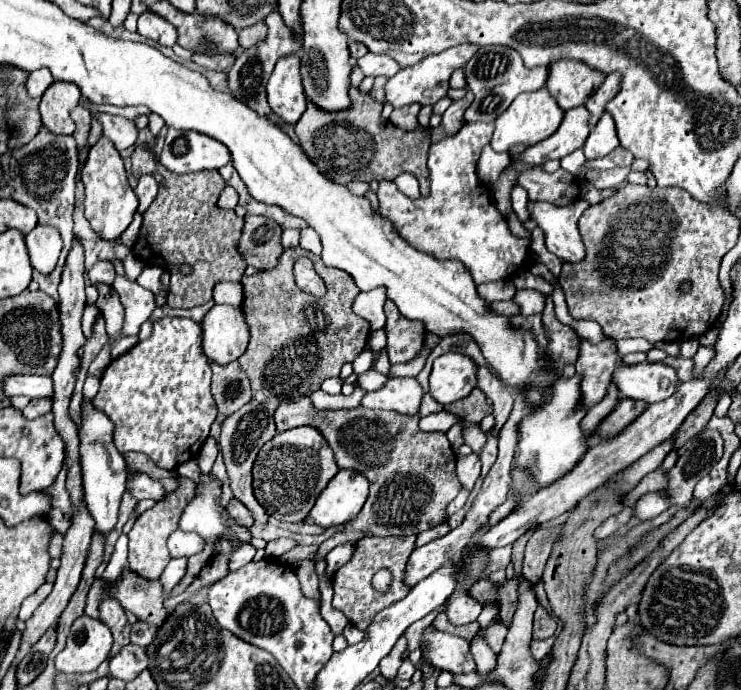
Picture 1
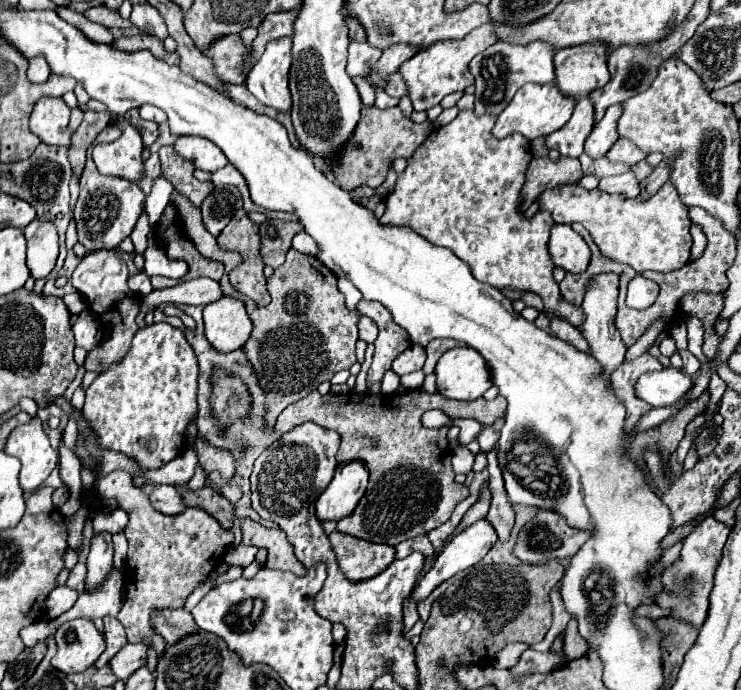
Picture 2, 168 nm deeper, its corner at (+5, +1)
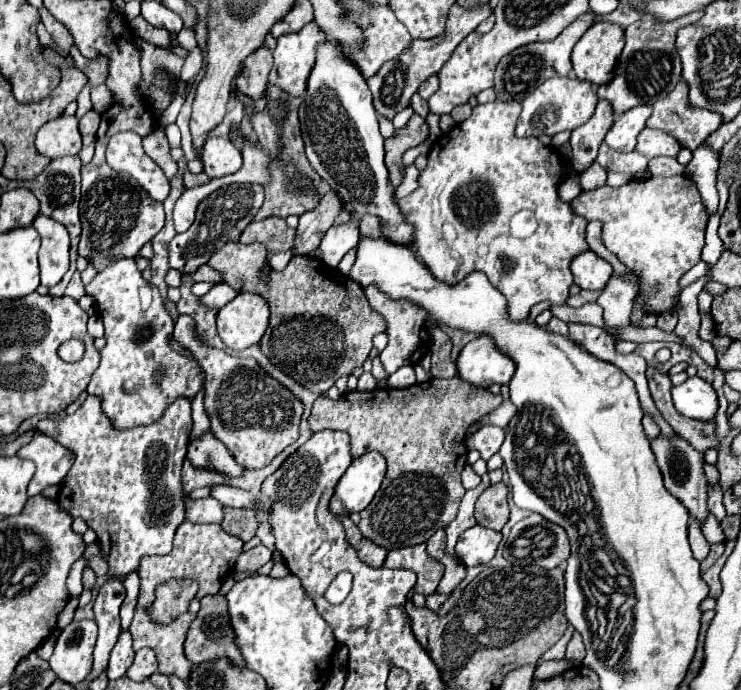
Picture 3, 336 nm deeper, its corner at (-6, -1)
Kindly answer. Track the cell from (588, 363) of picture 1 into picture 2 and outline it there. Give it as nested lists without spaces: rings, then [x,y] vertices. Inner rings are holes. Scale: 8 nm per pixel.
[[[604,274],[604,276],[598,276],[594,280],[594,284],[590,286],[590,290],[586,292],[584,302],[582,302],[582,308],[586,312],[586,322],[584,322],[582,334],[584,334],[584,338],[588,340],[588,344],[592,348],[590,354],[596,360],[600,360],[600,364],[604,368],[604,376],[610,376],[612,370],[616,366],[620,366],[620,362],[624,360],[624,354],[626,354],[626,346],[620,342],[620,334],[614,326],[616,300],[618,300],[618,280],[612,274]]]

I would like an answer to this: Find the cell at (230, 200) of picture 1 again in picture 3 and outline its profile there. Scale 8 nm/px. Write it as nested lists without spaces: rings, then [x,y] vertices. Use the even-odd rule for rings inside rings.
[[[231,184],[215,190],[199,202],[199,210],[191,228],[177,234],[169,244],[169,266],[179,272],[195,272],[209,256],[227,242],[237,242],[245,226],[255,218],[263,204],[263,188],[259,184]]]

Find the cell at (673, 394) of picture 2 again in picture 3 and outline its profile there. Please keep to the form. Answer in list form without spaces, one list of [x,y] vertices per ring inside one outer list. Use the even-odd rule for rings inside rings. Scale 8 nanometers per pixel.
[[[691,376],[683,384],[673,386],[671,400],[679,414],[693,420],[711,420],[719,406],[713,386],[699,376]]]

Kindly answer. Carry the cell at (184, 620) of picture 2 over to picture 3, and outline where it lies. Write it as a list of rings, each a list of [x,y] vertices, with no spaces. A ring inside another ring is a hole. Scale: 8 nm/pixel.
[[[213,594],[213,596],[203,596],[201,598],[201,610],[197,612],[197,618],[191,622],[189,630],[187,630],[187,638],[185,638],[185,654],[191,662],[201,664],[201,662],[211,662],[215,658],[227,656],[231,658],[235,664],[243,666],[243,658],[241,652],[235,644],[235,636],[233,630],[229,626],[229,614],[227,614],[227,600],[223,594]]]

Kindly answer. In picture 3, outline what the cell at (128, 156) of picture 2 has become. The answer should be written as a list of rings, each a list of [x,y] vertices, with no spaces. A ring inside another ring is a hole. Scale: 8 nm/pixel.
[[[123,132],[111,138],[107,164],[115,172],[123,172],[135,178],[153,200],[163,202],[169,196],[167,176],[157,166],[157,162],[149,154],[145,154],[141,146],[141,136],[137,136],[135,132]]]

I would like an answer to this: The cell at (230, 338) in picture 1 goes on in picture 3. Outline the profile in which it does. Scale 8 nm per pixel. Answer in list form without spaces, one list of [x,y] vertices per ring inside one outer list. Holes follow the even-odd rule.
[[[241,292],[217,314],[217,332],[227,348],[245,350],[255,346],[269,322],[269,306],[259,294]]]

